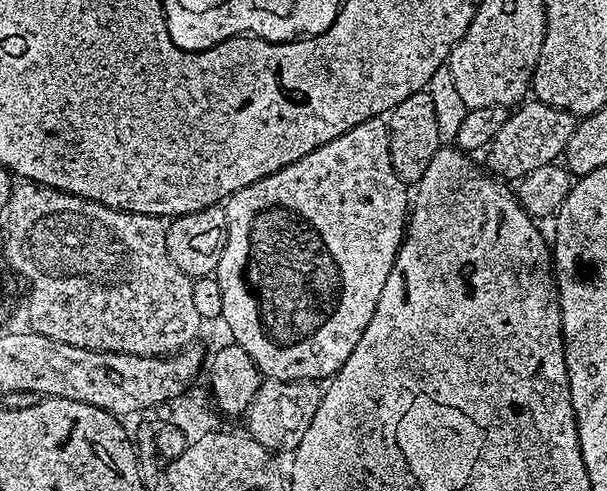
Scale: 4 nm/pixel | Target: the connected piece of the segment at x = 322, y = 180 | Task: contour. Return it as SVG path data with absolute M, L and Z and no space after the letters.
M381 118L359 122L359 126L347 130L347 134L339 134L339 138L311 150L311 154L299 158L299 162L291 162L291 166L283 166L283 170L275 170L275 174L253 180L251 186L243 186L243 190L224 201L223 207L229 229L215 275L219 291L223 294L221 320L229 327L233 335L230 337L243 346L247 354L251 354L262 377L270 380L328 381L341 369L343 362L351 358L351 350L359 346L359 338L363 338L363 330L367 330L367 322L371 322L371 314L375 314L375 306L379 306L379 294L383 294L383 286L387 286L387 274L391 274L391 266L395 266L397 252L407 231L411 192L391 162L388 123Z

